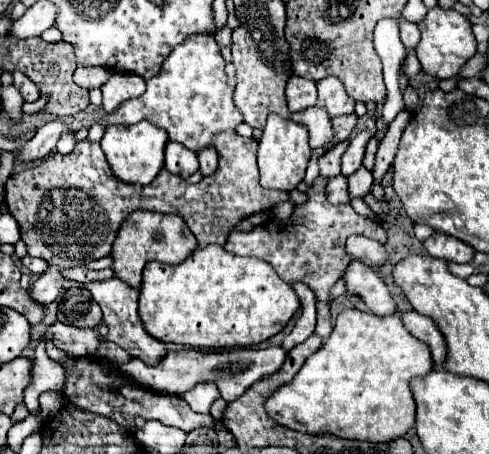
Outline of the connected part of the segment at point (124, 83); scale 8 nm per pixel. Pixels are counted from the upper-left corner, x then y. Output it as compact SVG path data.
M114 71L110 79L101 87L103 109L107 113L116 110L116 107L126 101L140 97L144 93L144 79L134 73L118 73Z

